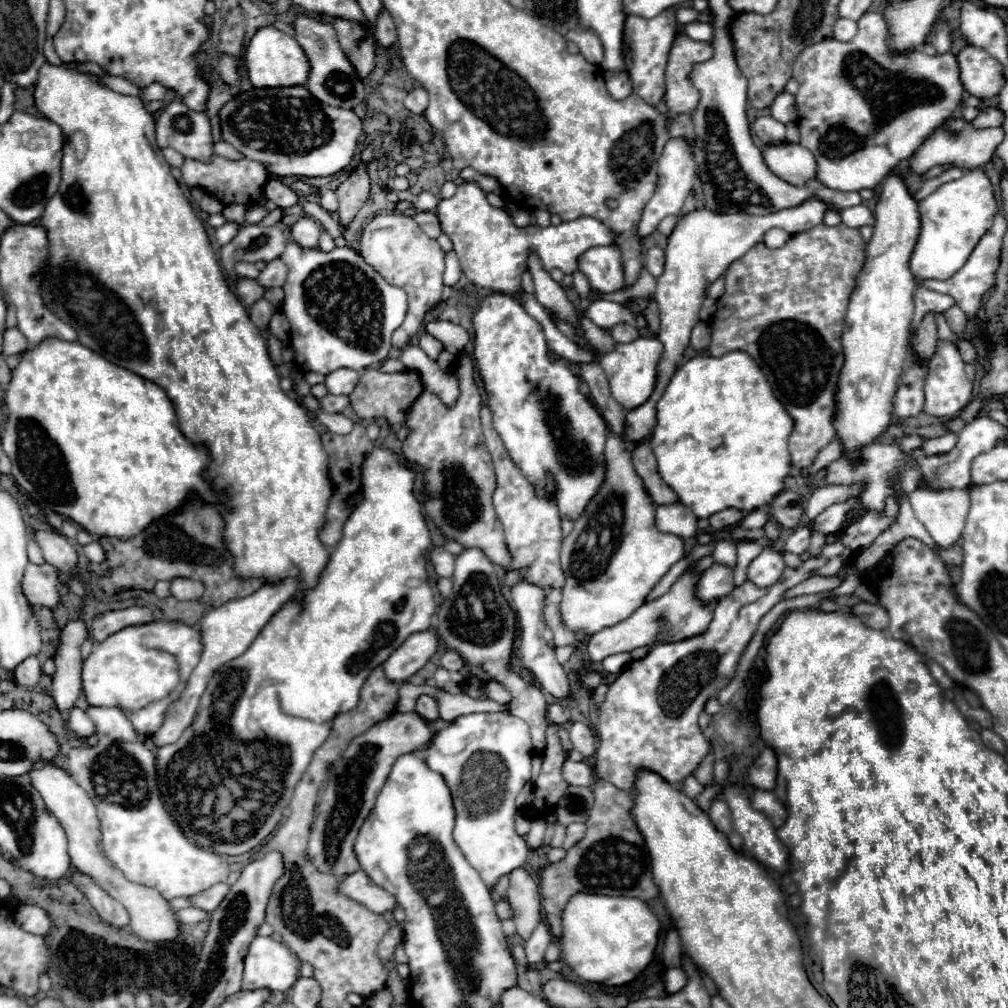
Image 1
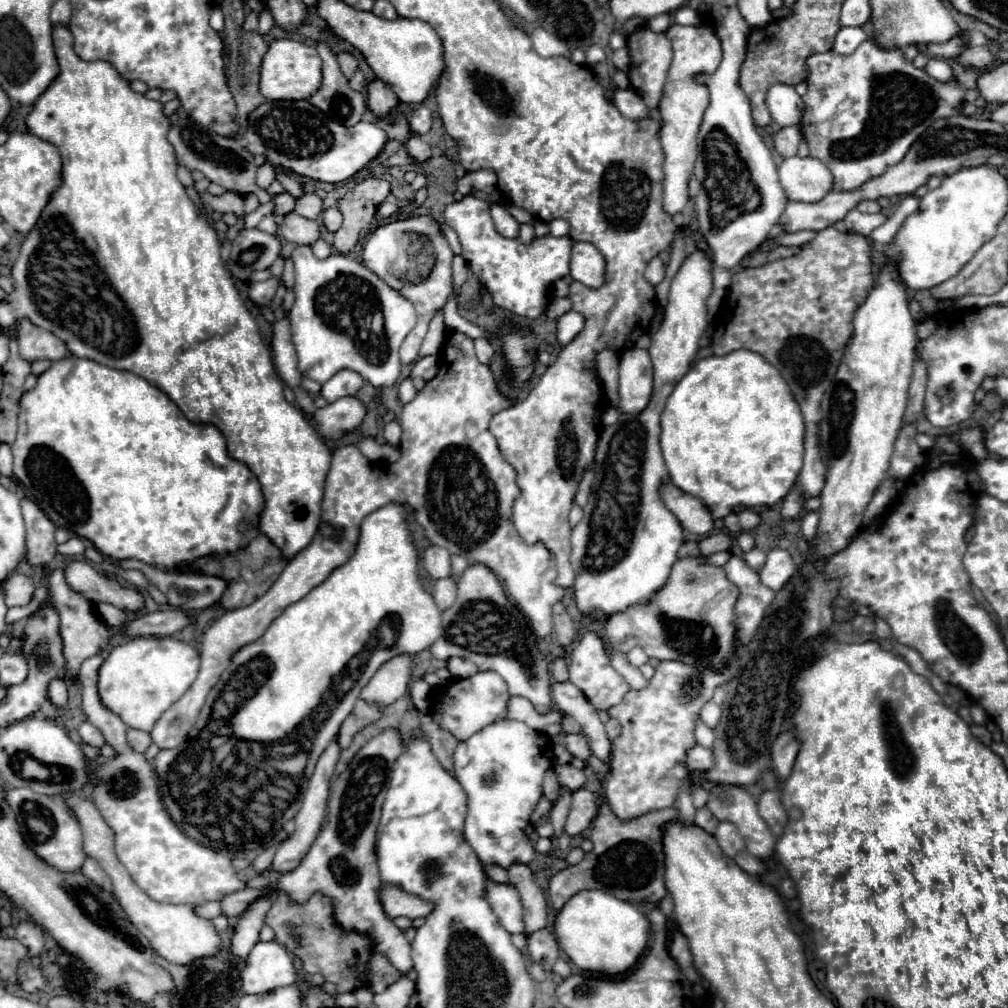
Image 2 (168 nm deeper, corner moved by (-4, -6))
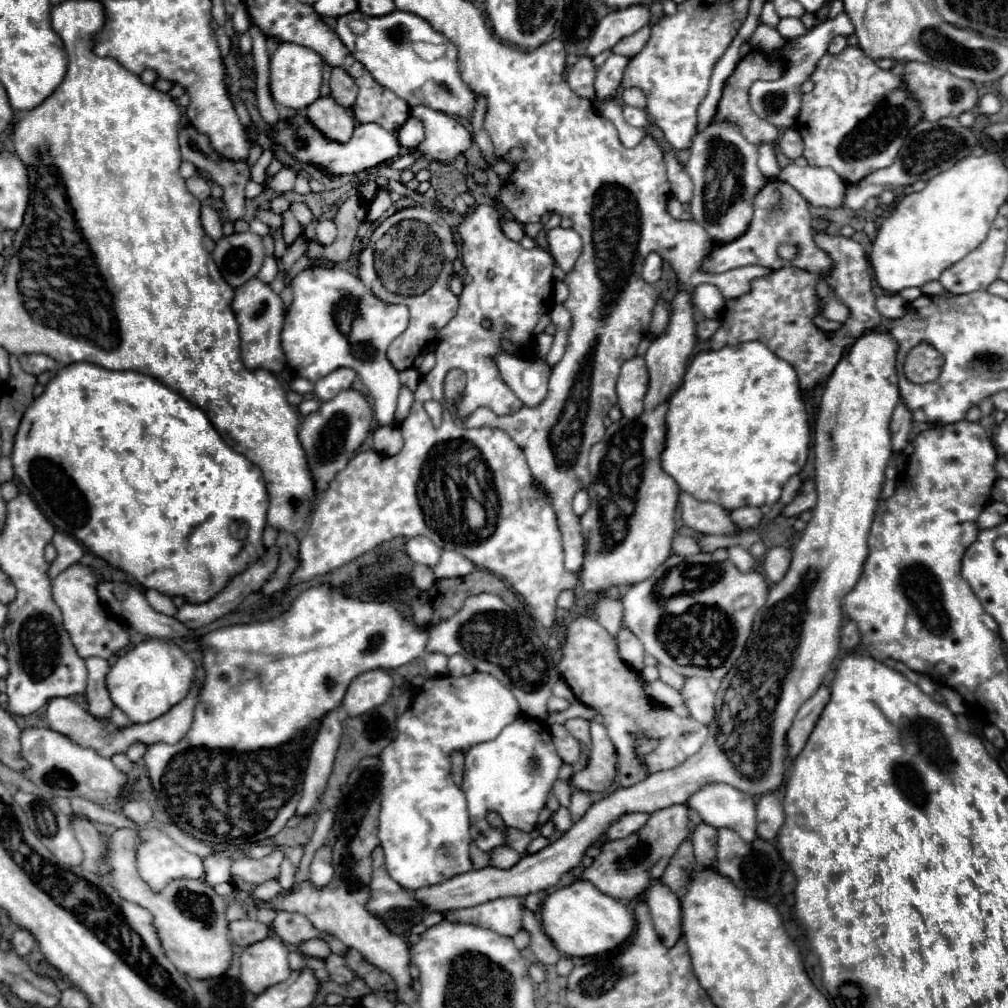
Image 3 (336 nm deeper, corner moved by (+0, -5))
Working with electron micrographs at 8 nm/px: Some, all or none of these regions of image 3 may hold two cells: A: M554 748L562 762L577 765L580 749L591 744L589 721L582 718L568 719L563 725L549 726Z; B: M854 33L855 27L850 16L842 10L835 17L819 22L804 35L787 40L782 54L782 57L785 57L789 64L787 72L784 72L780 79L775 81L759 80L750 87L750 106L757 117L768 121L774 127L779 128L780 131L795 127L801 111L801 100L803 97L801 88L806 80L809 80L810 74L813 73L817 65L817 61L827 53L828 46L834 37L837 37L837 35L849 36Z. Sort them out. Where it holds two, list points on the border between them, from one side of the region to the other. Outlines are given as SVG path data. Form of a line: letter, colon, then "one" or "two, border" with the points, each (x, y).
A: two, border (562, 726), (573, 736), (583, 745)
B: one

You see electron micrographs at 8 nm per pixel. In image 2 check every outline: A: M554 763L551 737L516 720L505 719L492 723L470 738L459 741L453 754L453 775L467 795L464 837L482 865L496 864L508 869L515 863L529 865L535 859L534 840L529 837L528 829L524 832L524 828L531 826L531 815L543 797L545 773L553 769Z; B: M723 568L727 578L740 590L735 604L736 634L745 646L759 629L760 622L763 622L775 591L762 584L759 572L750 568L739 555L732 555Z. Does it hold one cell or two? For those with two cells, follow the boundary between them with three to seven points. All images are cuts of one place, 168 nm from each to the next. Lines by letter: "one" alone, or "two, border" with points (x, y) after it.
A: one
B: one

